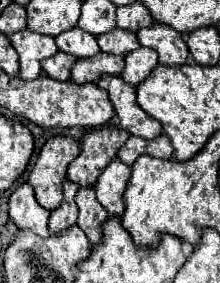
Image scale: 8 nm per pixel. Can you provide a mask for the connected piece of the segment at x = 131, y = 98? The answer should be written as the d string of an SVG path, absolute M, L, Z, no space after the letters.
M103 74L97 86L109 92L109 100L125 130L147 140L157 138L161 134L161 124L149 114L145 114L137 104L135 86L129 86L121 76L113 76L113 74Z

